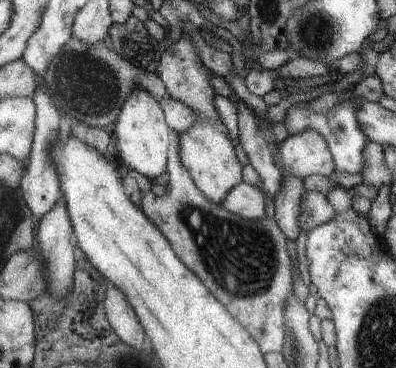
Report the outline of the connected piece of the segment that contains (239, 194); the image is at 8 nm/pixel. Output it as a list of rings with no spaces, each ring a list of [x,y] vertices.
[[[242,182],[234,188],[221,206],[246,219],[266,217],[266,202],[260,188]]]

